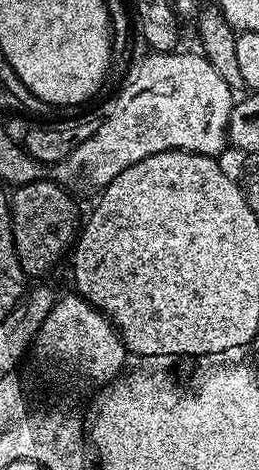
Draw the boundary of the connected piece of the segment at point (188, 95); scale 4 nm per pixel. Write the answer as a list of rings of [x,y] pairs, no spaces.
[[[180,52],[148,53],[149,57],[137,67],[136,74],[125,83],[124,90],[113,99],[112,114],[101,120],[98,131],[94,131],[86,143],[78,143],[68,158],[59,162],[58,170],[65,177],[65,182],[84,180],[86,184],[93,185],[96,191],[100,191],[119,173],[126,171],[126,167],[134,167],[134,163],[142,163],[142,159],[155,153],[181,149],[187,153],[216,157],[226,149],[228,117],[232,113],[234,90],[199,52]]]

